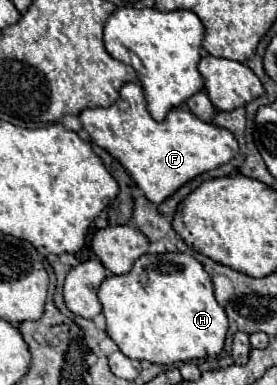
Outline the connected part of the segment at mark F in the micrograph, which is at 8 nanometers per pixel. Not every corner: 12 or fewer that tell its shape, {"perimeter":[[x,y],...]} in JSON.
{"perimeter":[[138,82],[84,110],[92,142],[162,204],[230,162],[230,130],[186,106],[156,122]]}

